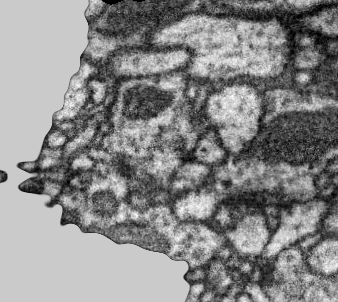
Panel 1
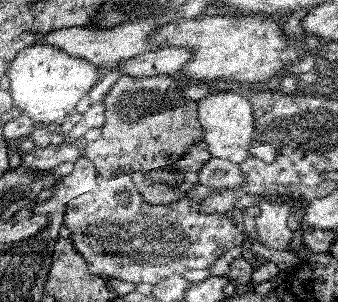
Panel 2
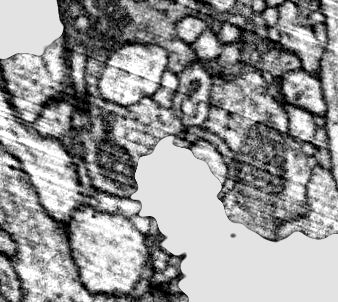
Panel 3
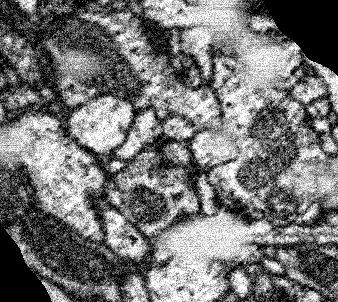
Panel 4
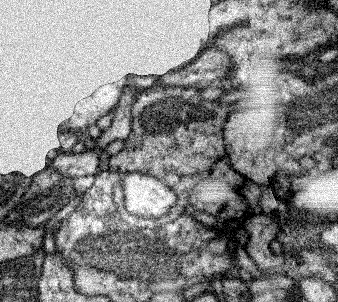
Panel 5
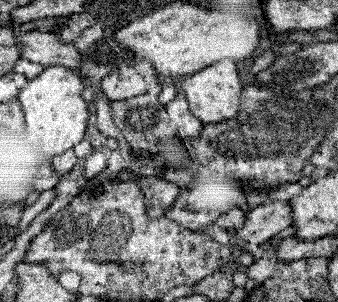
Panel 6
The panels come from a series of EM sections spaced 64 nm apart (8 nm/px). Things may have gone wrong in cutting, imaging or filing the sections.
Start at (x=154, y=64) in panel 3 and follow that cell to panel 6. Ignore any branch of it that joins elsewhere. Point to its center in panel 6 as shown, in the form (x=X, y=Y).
(x=214, y=95)

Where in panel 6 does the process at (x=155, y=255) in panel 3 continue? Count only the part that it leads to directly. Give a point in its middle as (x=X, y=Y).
(x=63, y=164)

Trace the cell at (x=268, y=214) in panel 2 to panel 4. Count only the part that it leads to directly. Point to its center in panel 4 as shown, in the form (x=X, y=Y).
(x=197, y=41)

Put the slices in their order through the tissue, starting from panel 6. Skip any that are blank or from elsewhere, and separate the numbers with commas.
6, 4, 1, 2, 5, 3

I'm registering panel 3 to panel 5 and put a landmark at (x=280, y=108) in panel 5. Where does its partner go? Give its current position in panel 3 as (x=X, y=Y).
(x=119, y=45)

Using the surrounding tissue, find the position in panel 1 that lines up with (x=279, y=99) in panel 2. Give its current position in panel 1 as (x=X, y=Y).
(x=296, y=95)

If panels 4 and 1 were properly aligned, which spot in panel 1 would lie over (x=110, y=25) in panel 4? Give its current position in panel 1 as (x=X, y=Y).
(x=307, y=172)

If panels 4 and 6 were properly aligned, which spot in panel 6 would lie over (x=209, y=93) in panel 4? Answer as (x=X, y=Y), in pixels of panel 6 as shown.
(x=206, y=229)

